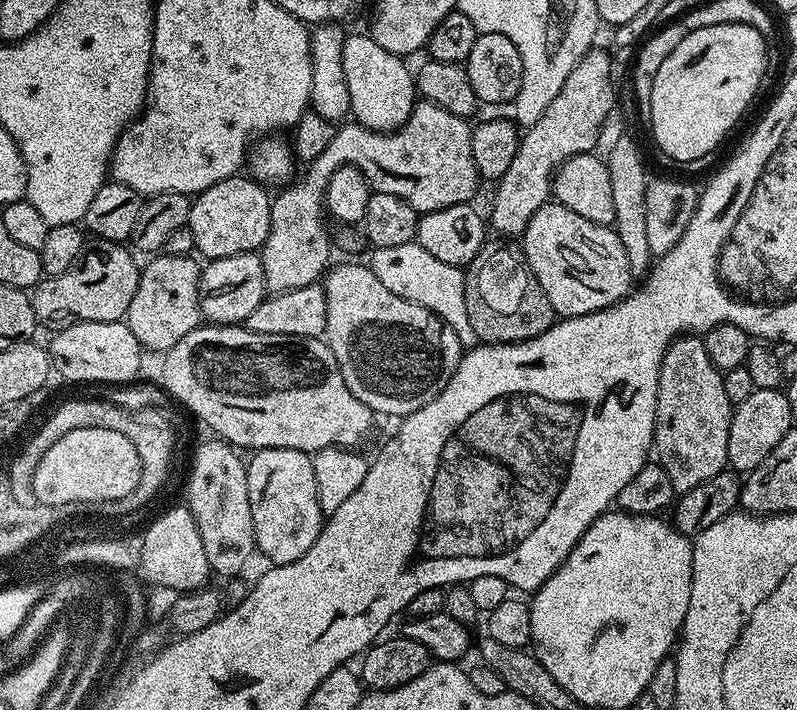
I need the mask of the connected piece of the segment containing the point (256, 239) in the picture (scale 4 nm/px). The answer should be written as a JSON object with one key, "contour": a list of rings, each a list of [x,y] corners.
{"contour":[[[237,174],[226,178],[192,200],[186,227],[190,234],[194,234],[195,251],[201,257],[217,260],[243,252],[256,252],[264,247],[270,234],[272,196],[259,180],[245,176]]]}

